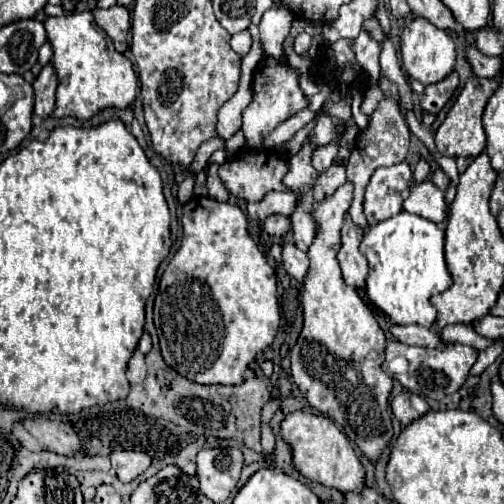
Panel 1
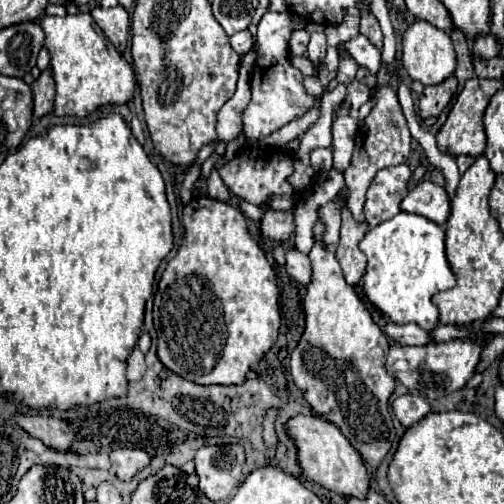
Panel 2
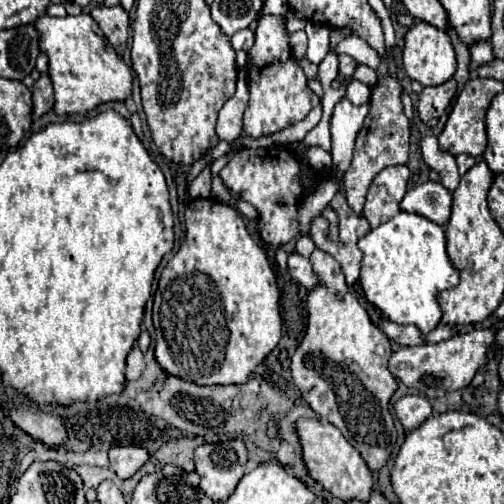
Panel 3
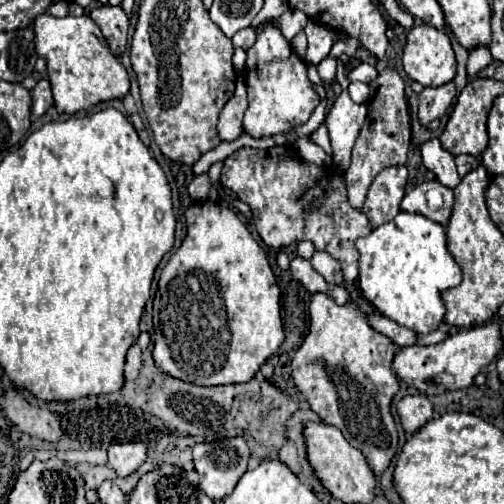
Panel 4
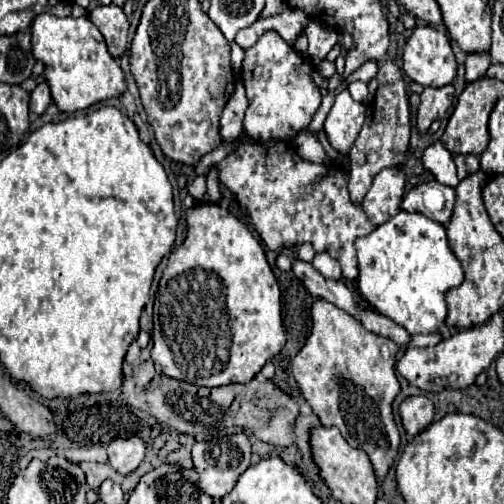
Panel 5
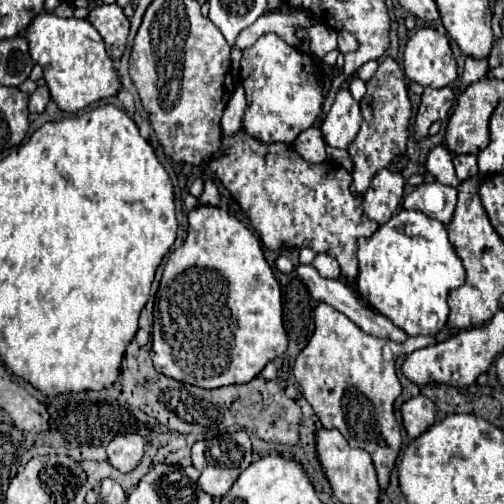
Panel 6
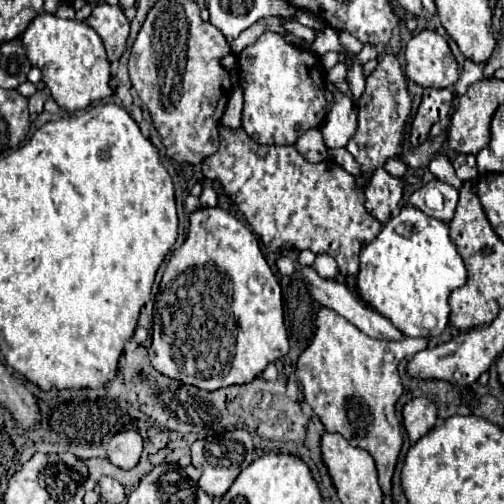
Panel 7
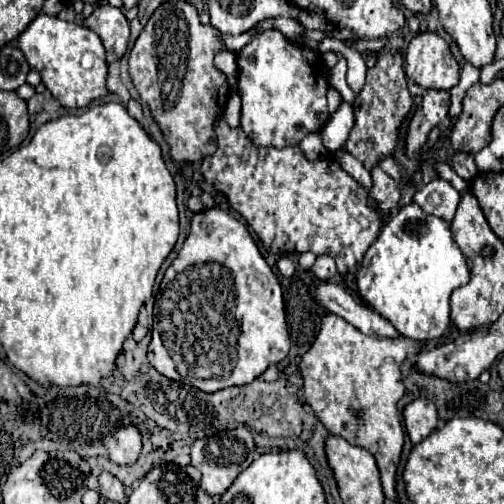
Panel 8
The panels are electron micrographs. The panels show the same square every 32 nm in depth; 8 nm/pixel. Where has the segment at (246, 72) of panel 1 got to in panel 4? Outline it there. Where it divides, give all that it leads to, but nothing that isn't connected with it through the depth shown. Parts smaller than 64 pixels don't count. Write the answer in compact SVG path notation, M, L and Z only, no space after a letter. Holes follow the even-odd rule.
M240 76L236 82L236 92L234 96L226 102L226 106L220 112L220 122L218 122L218 136L222 140L236 140L242 134L242 118L248 108L248 98L246 98L246 84L244 78Z

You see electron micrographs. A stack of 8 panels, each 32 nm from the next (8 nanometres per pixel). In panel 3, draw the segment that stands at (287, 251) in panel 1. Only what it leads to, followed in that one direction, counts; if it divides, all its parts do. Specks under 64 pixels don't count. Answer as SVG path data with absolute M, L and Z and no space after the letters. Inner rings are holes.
M290 254L290 258L288 258L288 272L292 274L294 280L298 280L308 290L314 290L316 286L322 284L320 278L316 276L316 272L312 270L310 260L300 256L300 254Z

